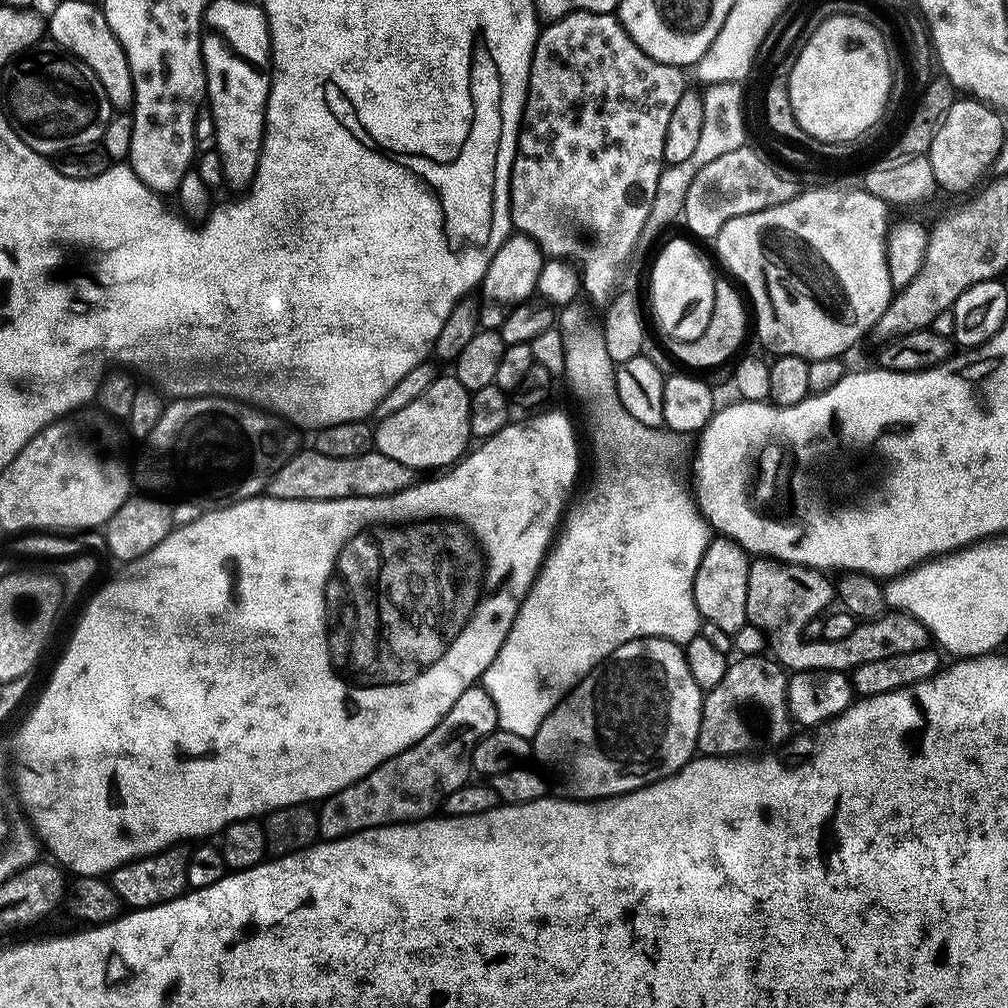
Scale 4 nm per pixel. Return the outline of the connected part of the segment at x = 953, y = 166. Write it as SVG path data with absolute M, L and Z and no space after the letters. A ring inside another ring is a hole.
M957 98L954 106L950 106L950 114L946 114L944 125L938 134L934 134L934 142L926 153L930 166L934 166L937 189L971 193L977 187L975 184L987 174L988 168L990 172L1006 138L999 115L1001 113L995 107L976 98Z

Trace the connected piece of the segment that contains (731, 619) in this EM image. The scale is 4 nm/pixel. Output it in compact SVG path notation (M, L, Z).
M717 535L709 539L706 550L702 554L702 562L698 562L696 577L692 583L696 609L705 621L708 620L717 632L725 632L735 637L738 630L748 623L746 614L746 590L748 589L749 553L737 540Z

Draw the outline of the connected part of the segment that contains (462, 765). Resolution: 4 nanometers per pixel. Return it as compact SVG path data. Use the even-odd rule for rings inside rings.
M482 686L466 689L430 734L319 805L320 836L324 840L340 840L362 830L431 817L447 796L469 783L473 775L474 746L497 728L496 707L491 694Z

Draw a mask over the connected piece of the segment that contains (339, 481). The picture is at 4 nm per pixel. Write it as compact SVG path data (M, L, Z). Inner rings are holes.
M297 450L272 476L267 495L279 500L341 500L351 496L393 496L414 483L413 469L386 458L386 454L370 451L354 458L326 458L326 454Z

